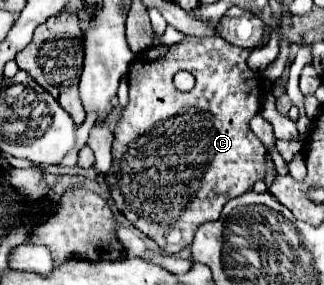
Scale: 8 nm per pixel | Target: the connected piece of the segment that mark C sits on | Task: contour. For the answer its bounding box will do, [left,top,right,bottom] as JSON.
[106,35,268,255]

